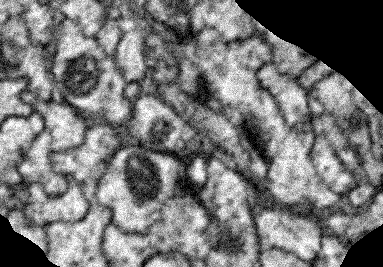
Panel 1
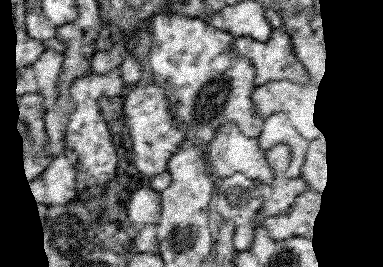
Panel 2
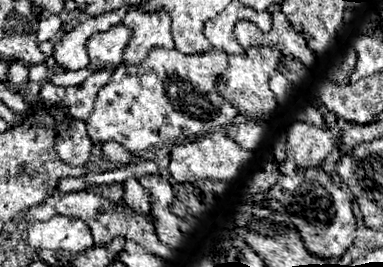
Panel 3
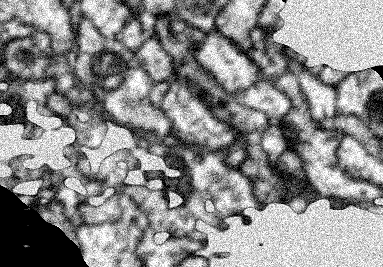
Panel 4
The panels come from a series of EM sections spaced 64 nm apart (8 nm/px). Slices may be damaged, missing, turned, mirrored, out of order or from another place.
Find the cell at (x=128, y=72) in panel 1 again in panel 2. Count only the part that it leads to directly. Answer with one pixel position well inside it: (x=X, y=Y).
(x=145, y=208)

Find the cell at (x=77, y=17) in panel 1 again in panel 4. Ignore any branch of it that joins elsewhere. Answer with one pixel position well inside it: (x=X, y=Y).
(x=111, y=14)

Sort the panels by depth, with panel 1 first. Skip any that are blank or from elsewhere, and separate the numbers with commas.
1, 4, 3, 2

